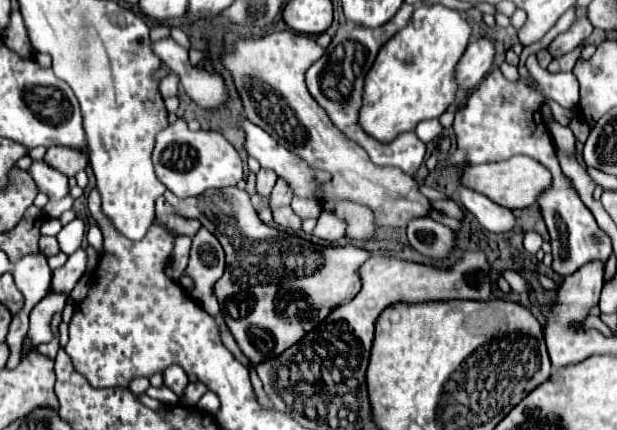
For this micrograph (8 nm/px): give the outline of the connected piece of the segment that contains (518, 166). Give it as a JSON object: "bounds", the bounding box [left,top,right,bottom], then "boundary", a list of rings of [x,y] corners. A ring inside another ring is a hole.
{"bounds":[460,156,552,210],"boundary":[[[512,156],[502,162],[490,162],[490,164],[478,164],[478,166],[470,164],[470,168],[462,172],[460,180],[464,186],[486,194],[490,200],[510,210],[528,208],[536,204],[538,196],[542,196],[552,186],[552,174],[530,156]]]}

